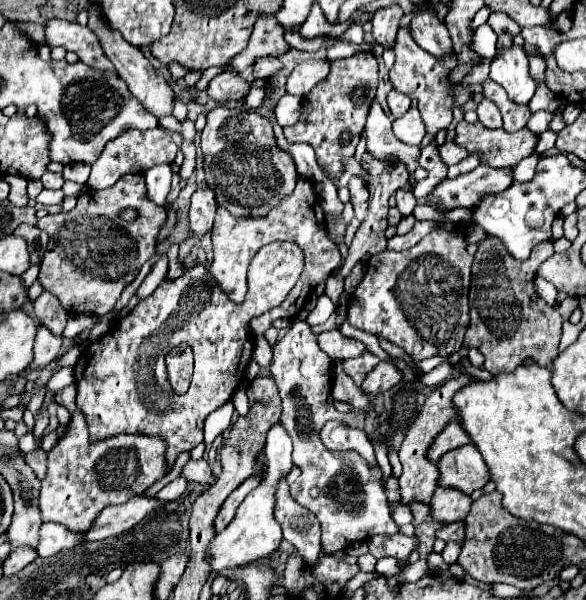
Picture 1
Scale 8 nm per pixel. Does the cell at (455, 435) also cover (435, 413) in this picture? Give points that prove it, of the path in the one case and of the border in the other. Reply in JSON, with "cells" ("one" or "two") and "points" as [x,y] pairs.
{"cells":"two","points":[[437,462],[433,462],[429,458],[428,449],[430,449],[436,437],[441,433],[441,430],[444,430],[444,427],[450,421],[458,417]]}

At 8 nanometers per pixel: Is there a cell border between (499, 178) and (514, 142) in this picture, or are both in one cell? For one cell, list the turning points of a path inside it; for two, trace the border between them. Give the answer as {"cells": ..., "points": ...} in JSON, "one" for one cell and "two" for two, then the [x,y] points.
{"cells":"two","points":[[485,164],[493,168],[513,168]]}

